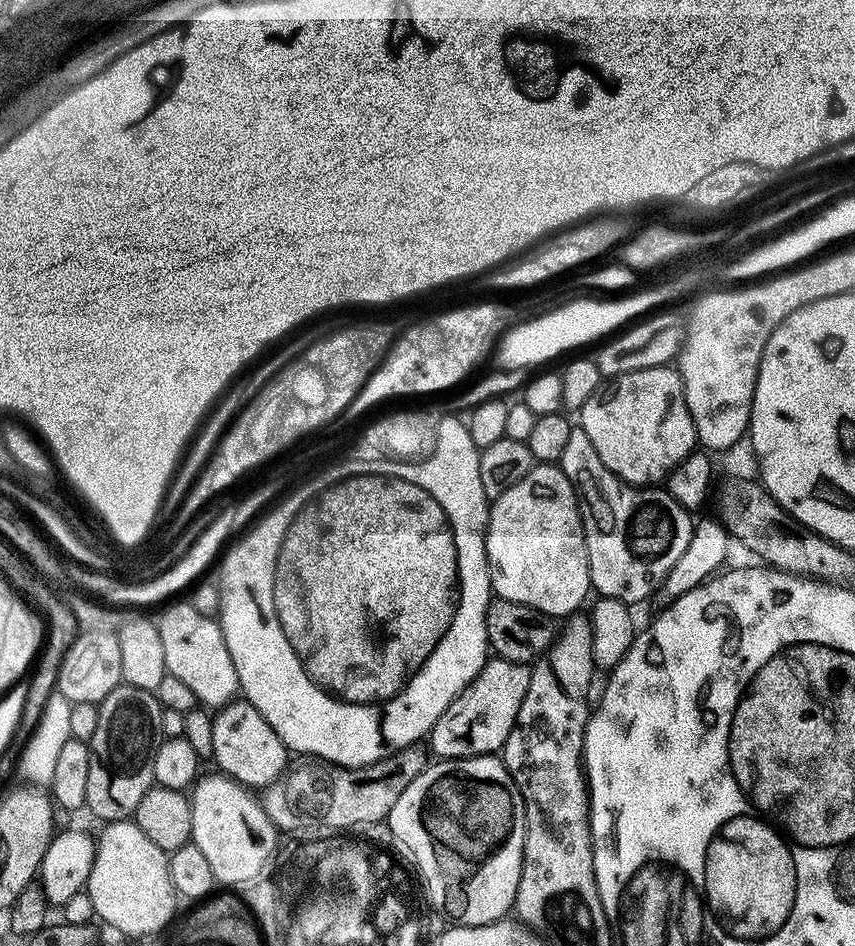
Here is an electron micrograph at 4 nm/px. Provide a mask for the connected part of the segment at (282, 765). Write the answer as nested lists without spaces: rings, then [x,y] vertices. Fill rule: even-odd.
[[[237,698],[212,716],[212,724],[212,760],[220,767],[217,769],[223,775],[238,781],[249,790],[263,790],[284,775],[290,764],[290,750],[280,741],[278,734],[274,734],[270,722],[258,714],[253,704]]]

